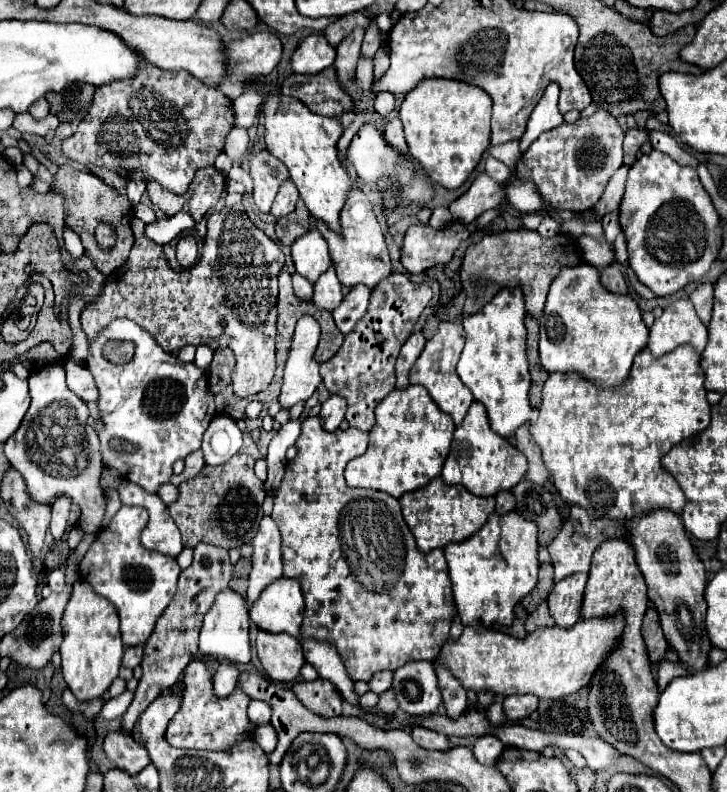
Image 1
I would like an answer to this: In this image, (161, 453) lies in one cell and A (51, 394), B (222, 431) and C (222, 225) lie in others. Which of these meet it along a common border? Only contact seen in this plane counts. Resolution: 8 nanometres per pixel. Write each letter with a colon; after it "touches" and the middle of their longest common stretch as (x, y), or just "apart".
A: touches (99, 448)
B: touches (206, 429)
C: touches (142, 329)

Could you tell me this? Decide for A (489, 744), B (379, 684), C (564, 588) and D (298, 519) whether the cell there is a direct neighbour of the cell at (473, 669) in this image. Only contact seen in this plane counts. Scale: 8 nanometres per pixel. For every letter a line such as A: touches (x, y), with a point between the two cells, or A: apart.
A: apart
B: apart
C: touches (567, 627)
D: touches (440, 650)

